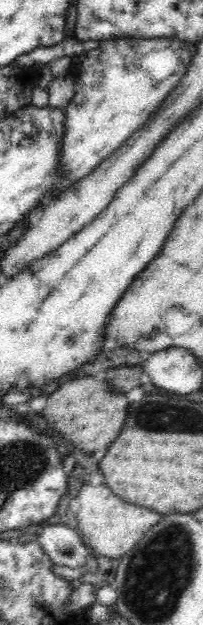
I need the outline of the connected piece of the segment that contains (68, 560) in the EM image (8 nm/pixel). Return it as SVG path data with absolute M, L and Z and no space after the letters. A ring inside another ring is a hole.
M69 525L41 527L37 540L41 550L51 558L52 565L81 569L85 567L87 556L92 553L82 540L79 530Z

